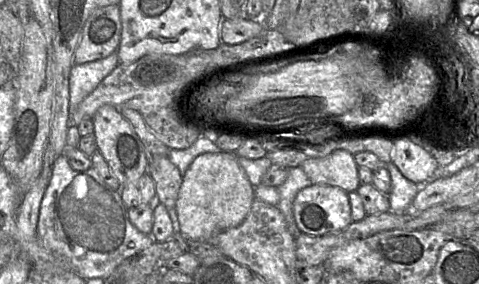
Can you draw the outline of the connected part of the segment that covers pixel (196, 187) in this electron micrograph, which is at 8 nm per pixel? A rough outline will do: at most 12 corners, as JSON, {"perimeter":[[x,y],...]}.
{"perimeter":[[235,153],[201,154],[183,174],[180,232],[209,242],[240,225],[254,186]]}

